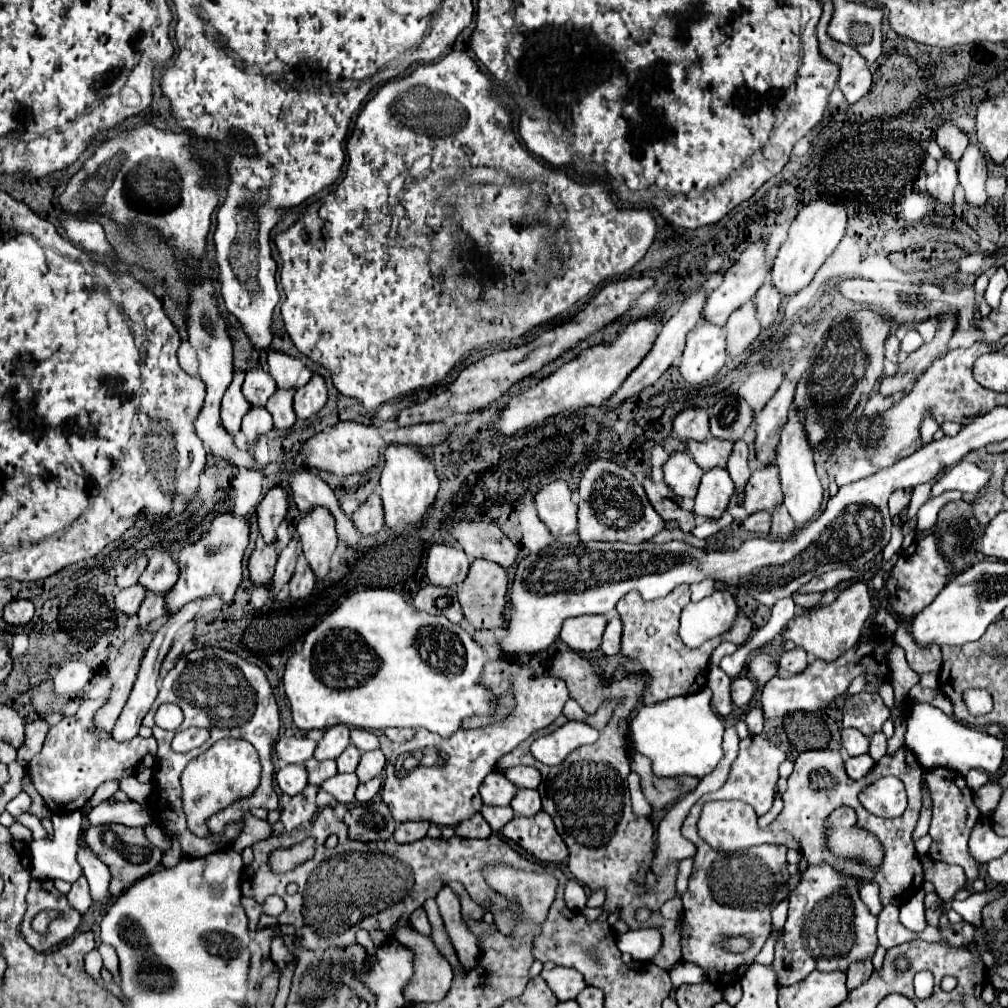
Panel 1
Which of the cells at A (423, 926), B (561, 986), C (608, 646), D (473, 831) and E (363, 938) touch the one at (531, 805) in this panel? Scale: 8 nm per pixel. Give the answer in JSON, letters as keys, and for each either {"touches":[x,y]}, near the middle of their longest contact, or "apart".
{"A":"apart","B":"apart","C":"apart","D":"apart","E":"apart"}

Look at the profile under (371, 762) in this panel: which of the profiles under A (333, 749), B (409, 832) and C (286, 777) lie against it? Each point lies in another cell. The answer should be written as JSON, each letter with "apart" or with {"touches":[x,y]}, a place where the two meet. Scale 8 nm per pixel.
{"A":"apart","B":"apart","C":"apart"}

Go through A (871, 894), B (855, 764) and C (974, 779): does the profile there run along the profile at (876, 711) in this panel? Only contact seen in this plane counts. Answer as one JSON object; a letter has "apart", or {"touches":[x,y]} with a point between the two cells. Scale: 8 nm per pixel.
{"A":"apart","B":"apart","C":"apart"}

